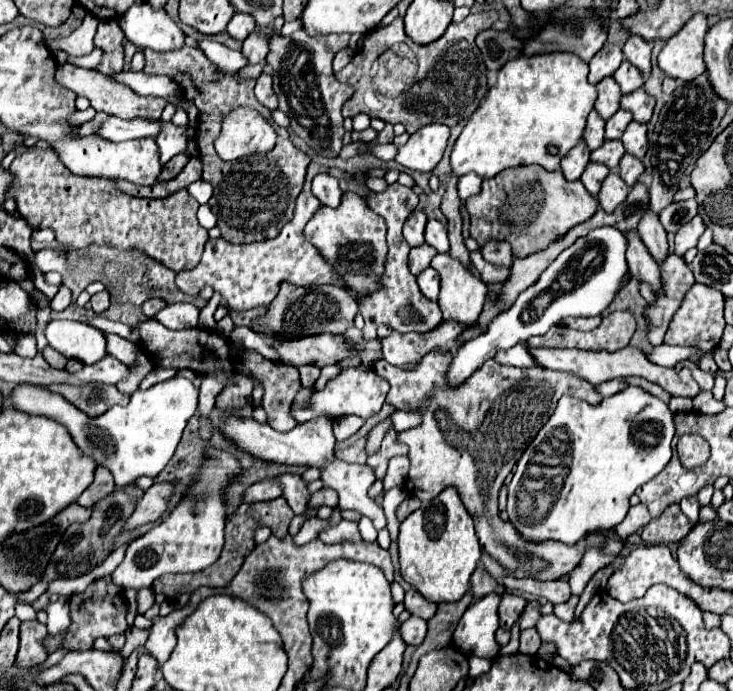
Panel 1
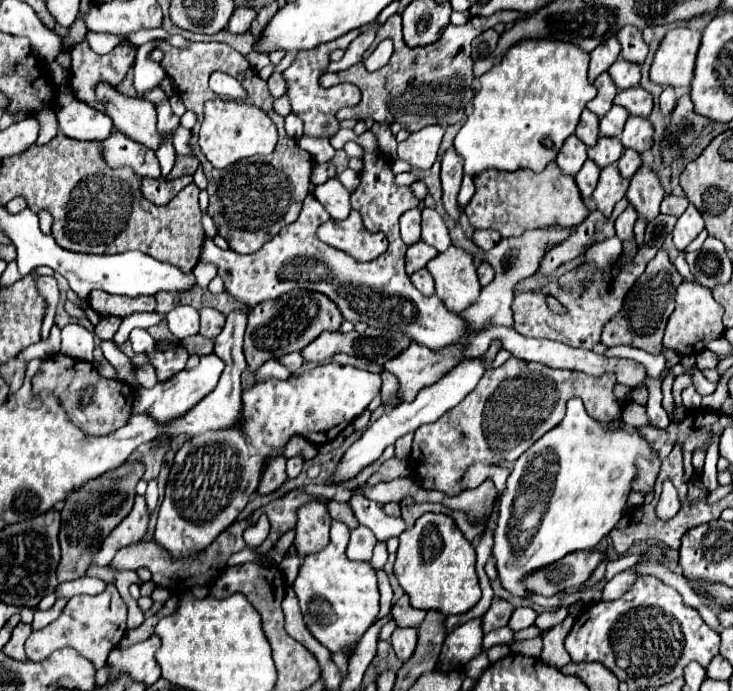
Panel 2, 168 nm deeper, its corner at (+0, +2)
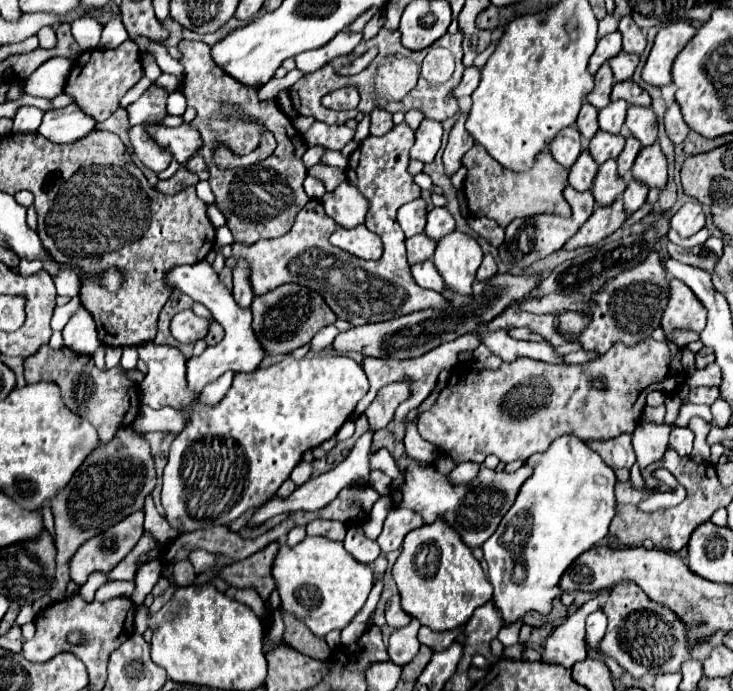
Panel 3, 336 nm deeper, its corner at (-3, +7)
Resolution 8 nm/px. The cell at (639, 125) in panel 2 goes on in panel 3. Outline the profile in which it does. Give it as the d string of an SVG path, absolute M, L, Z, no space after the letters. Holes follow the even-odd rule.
M629 106L625 126L643 146L651 146L657 140L657 116L651 108Z

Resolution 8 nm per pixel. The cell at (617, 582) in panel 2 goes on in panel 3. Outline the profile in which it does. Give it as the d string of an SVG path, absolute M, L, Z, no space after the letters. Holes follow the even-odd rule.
M599 592L593 600L585 602L579 606L575 614L571 614L561 626L557 626L551 636L547 638L545 650L543 650L543 660L545 662L555 662L565 668L571 668L575 662L587 658L585 652L585 616L599 610L601 600L609 594Z

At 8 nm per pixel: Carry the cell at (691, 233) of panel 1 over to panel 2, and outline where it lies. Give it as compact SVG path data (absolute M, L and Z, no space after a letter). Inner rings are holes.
M688 205L688 209L678 217L676 225L674 225L674 245L676 249L684 249L690 241L694 241L698 237L698 233L704 229L704 219L700 215L700 211L694 205Z

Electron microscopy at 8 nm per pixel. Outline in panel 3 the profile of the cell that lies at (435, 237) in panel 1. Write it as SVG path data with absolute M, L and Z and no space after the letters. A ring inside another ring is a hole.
M433 208L427 214L427 226L425 226L425 234L439 242L443 236L451 234L455 230L455 220L453 216L447 212L447 208Z

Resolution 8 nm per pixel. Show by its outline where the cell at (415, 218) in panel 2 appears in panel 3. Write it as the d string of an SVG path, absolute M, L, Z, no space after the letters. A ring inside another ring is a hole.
M417 198L413 202L407 202L397 212L397 222L401 224L405 238L411 238L415 234L421 234L427 220L427 206L423 198Z

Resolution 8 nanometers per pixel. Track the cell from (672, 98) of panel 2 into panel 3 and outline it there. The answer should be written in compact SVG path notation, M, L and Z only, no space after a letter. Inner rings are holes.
M674 102L665 112L665 130L667 130L667 136L671 138L673 144L683 142L689 132L689 126L685 124L677 102Z

